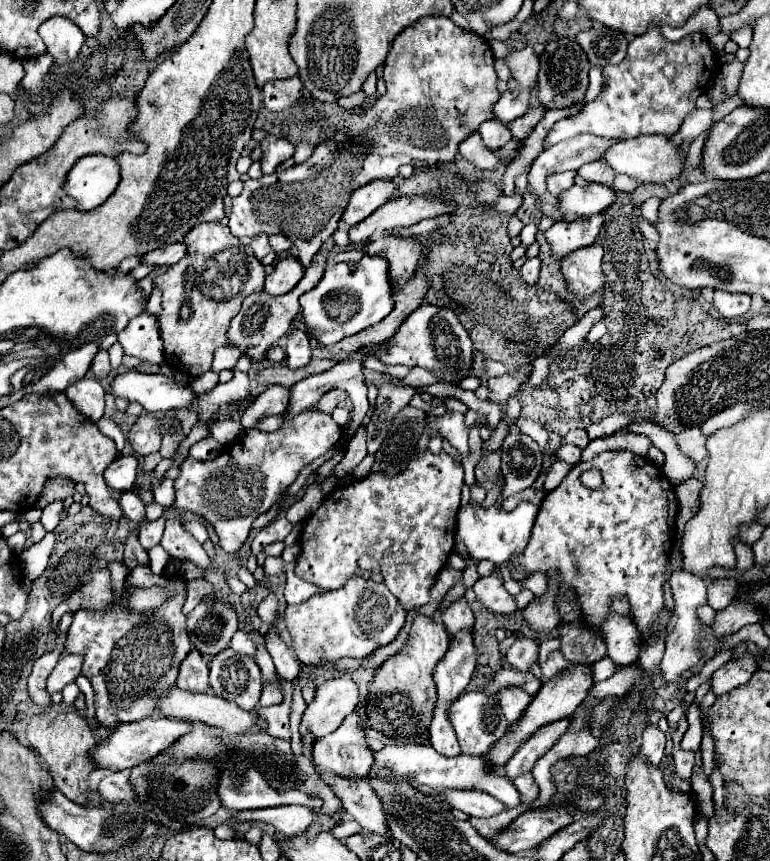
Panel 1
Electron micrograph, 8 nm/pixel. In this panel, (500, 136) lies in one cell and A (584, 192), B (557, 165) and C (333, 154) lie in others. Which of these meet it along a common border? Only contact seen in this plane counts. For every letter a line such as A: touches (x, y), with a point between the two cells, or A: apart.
A: apart
B: apart
C: touches (484, 121)

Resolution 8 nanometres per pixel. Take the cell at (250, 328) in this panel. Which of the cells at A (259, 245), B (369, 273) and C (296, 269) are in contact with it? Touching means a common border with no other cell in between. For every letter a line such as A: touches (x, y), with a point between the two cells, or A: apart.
A: apart
B: touches (310, 289)
C: touches (289, 290)

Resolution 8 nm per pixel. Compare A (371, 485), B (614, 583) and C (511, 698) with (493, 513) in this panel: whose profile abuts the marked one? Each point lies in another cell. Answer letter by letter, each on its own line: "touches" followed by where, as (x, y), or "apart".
A: touches (455, 522)
B: touches (529, 538)
C: apart

